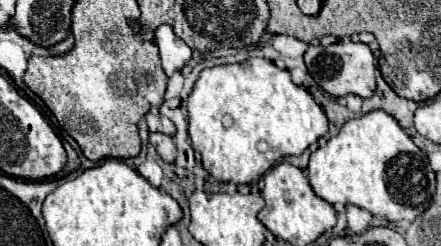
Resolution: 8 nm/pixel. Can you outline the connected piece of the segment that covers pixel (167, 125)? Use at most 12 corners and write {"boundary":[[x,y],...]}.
{"boundary":[[149,111],[145,121],[149,131],[165,135],[175,133],[171,119],[159,111]]}

